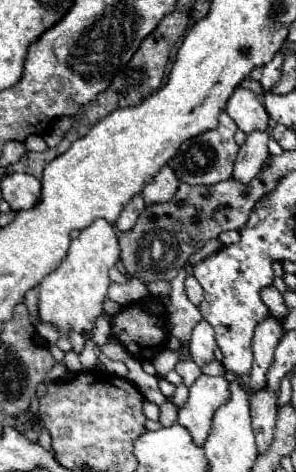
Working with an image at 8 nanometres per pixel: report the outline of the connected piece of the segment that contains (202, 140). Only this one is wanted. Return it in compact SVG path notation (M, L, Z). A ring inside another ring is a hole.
M226 111L220 113L220 125L212 131L204 131L188 141L184 141L178 149L178 153L174 155L174 159L170 161L172 169L176 171L178 179L190 185L214 185L218 181L224 181L228 177L232 177L232 169L234 169L234 161L238 155L238 145L234 141L234 133L236 133L236 123L228 117Z

